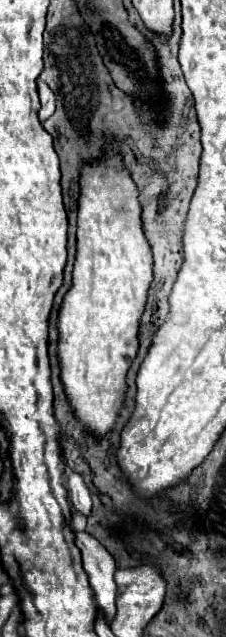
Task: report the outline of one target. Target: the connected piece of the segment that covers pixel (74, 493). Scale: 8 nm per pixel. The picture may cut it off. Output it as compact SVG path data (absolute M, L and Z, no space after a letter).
M71 473L67 487L69 487L69 495L71 495L73 507L75 507L79 513L89 515L89 513L91 513L91 495L89 495L89 489L85 487L81 475Z

